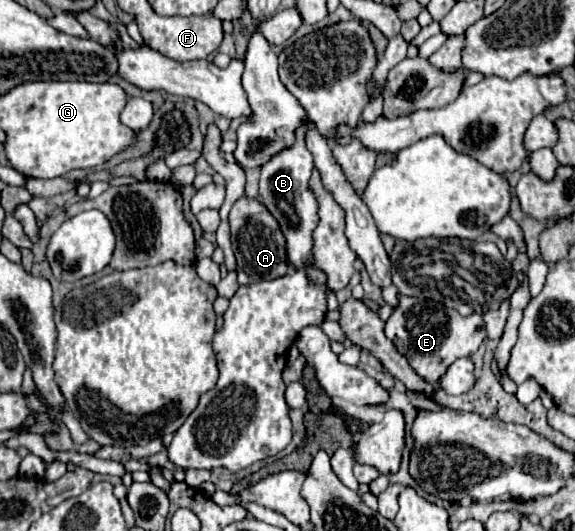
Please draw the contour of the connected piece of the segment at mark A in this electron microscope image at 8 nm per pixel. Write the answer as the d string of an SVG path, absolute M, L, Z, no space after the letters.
M240 197L234 203L228 219L230 219L232 249L234 249L240 271L244 271L252 281L272 281L288 273L290 263L286 259L284 233L264 203L260 203L258 199Z

